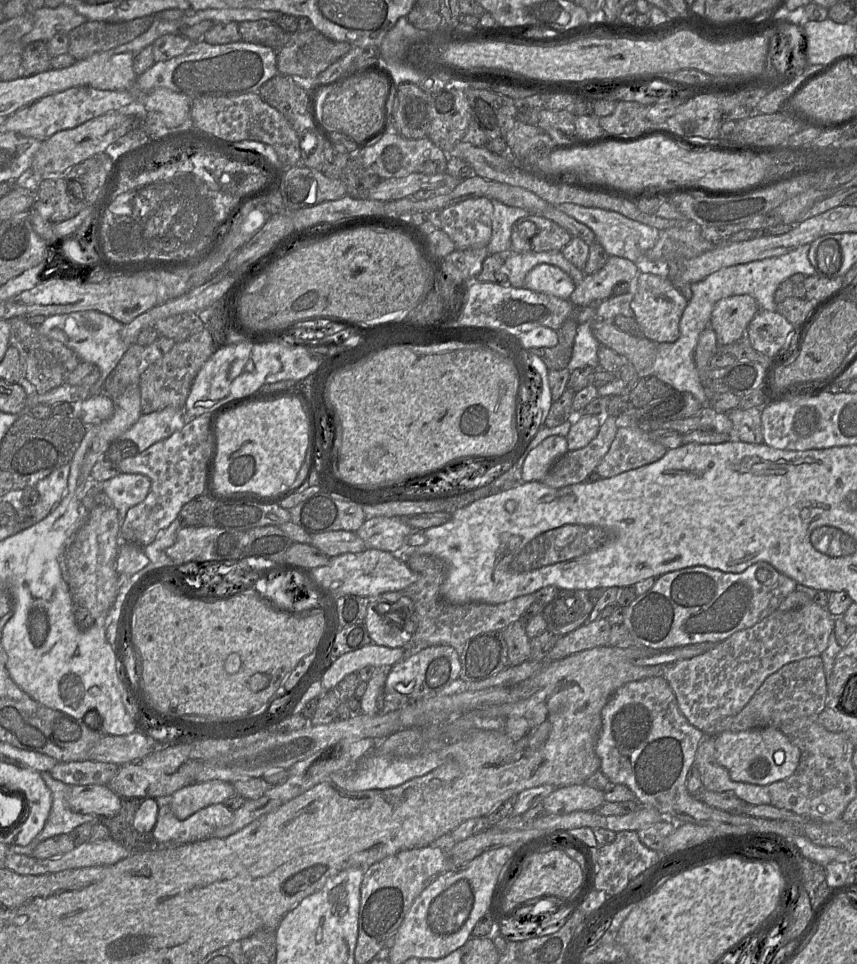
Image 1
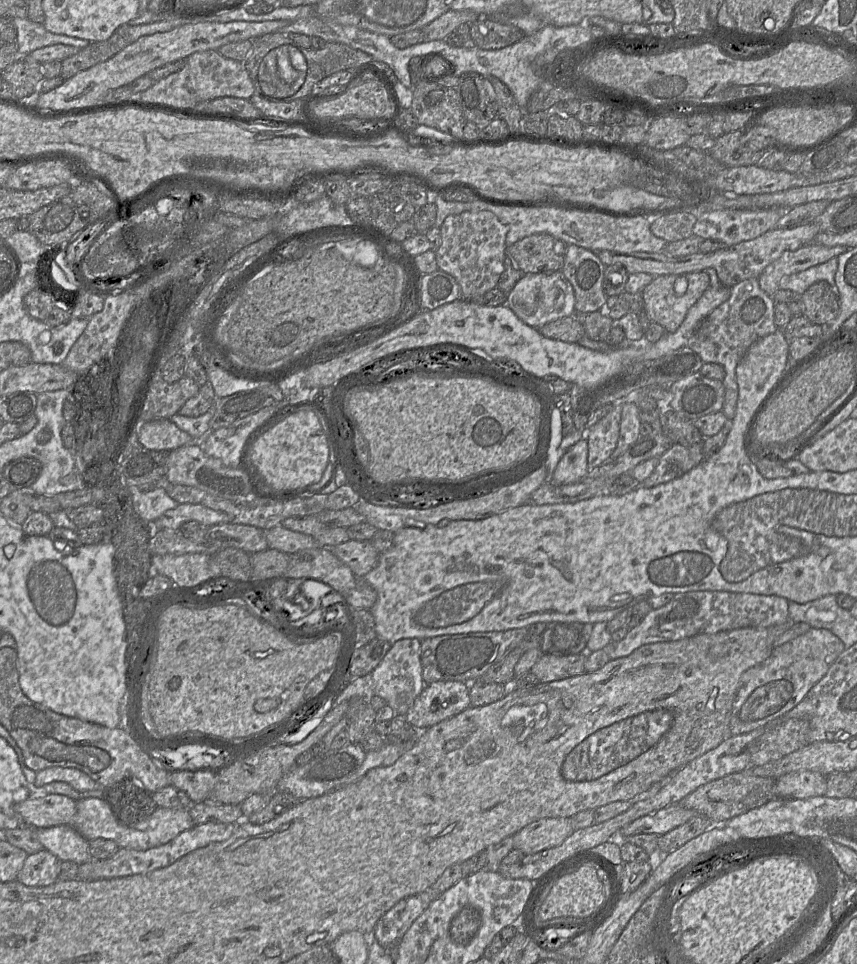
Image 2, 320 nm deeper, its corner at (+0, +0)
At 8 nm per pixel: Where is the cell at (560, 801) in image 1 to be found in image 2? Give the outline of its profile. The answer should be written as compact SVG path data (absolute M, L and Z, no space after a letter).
M541 818L513 835L513 848L520 850L524 855L535 854L559 846L573 831L570 818Z

